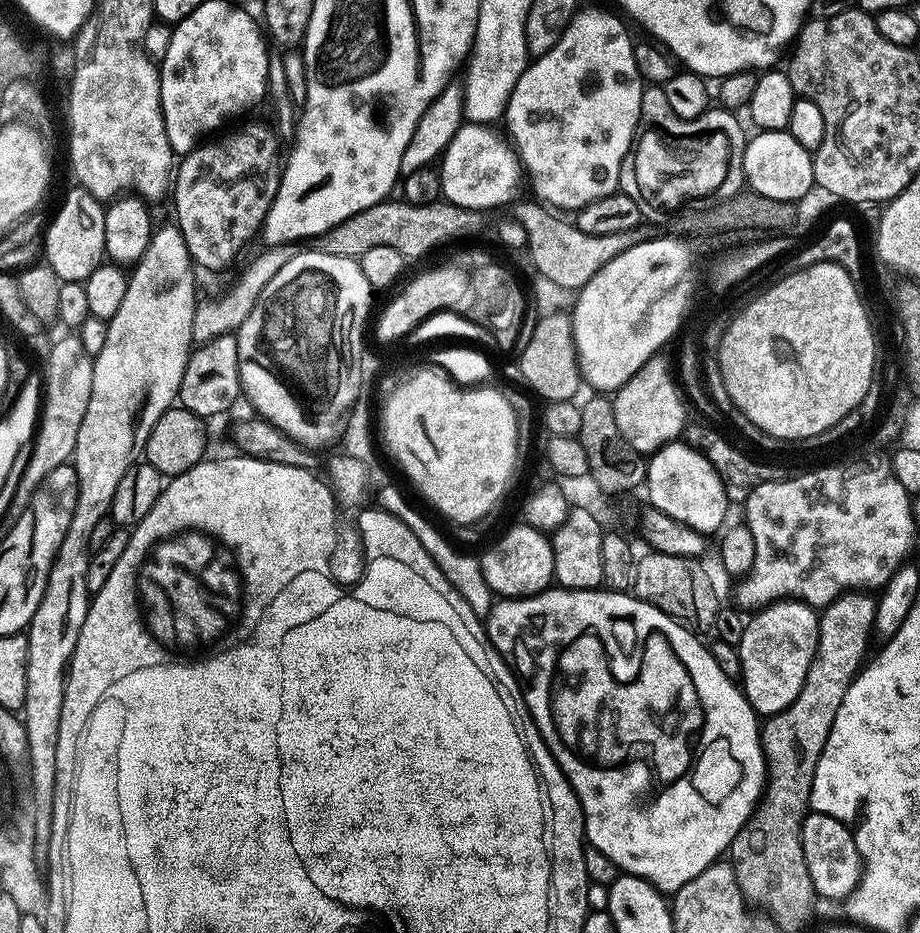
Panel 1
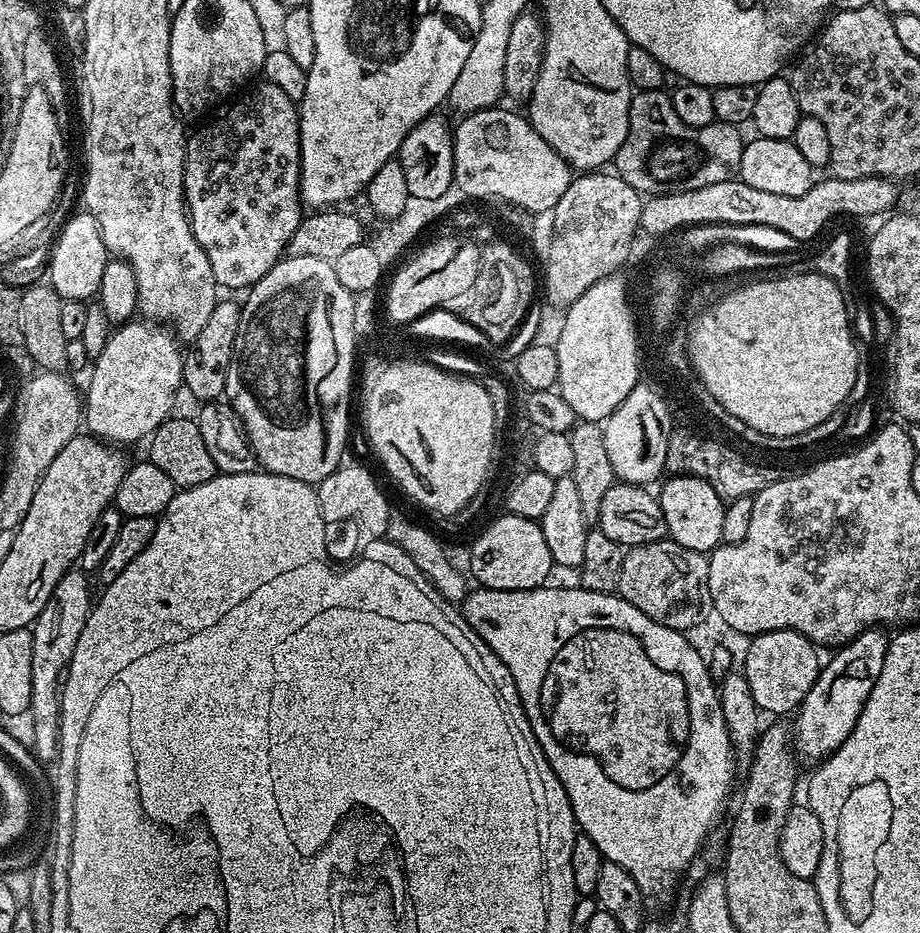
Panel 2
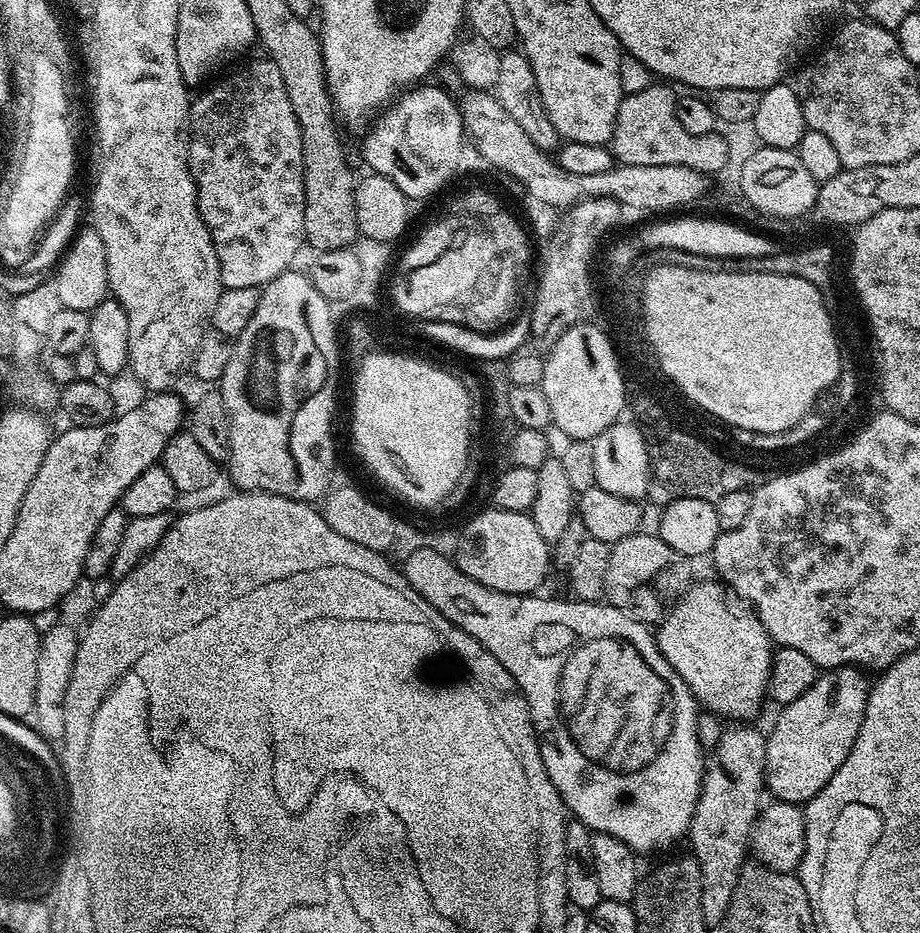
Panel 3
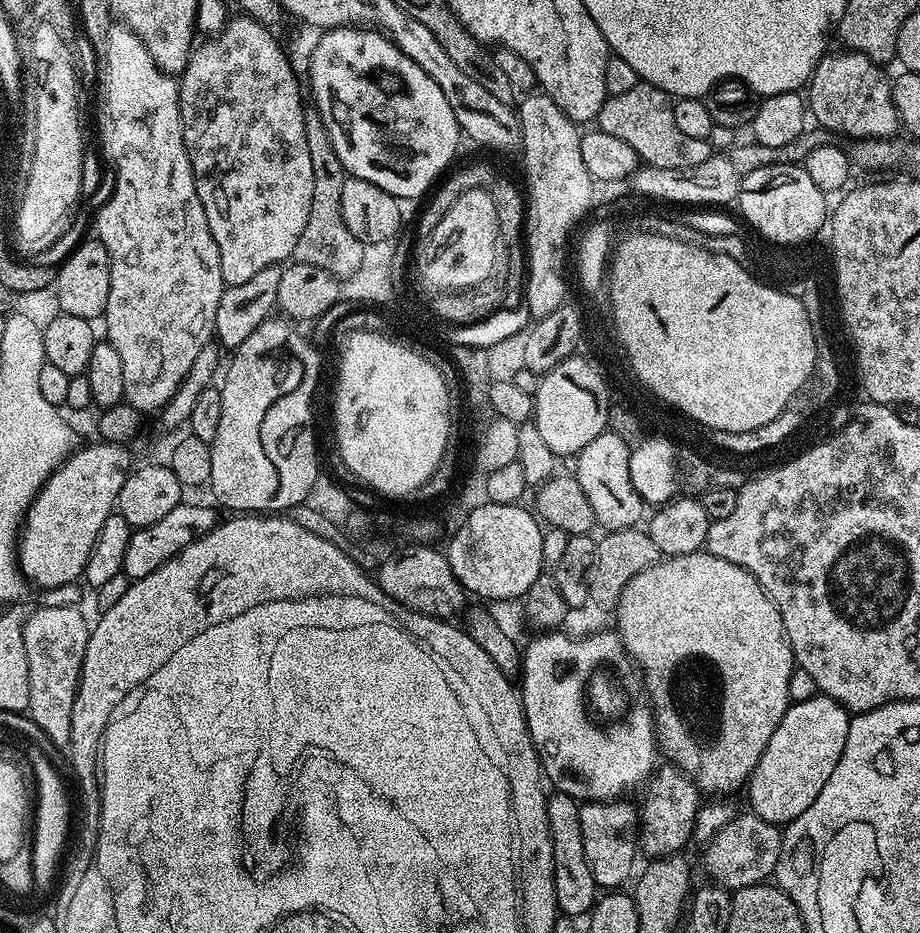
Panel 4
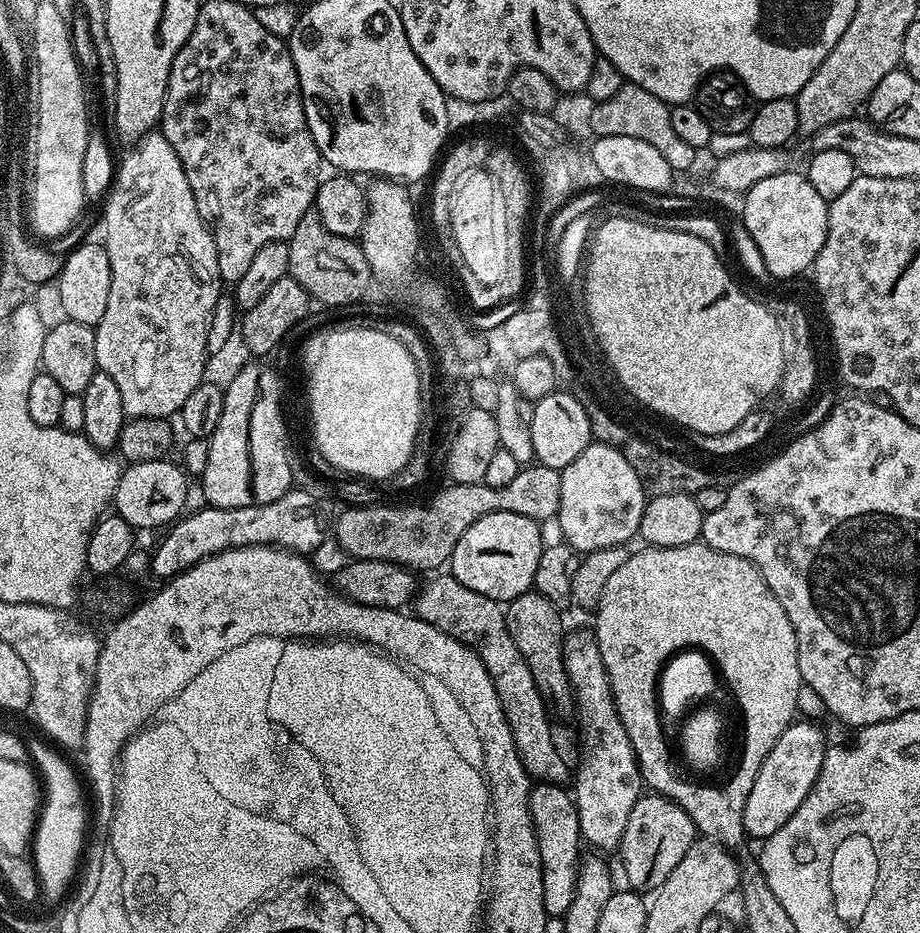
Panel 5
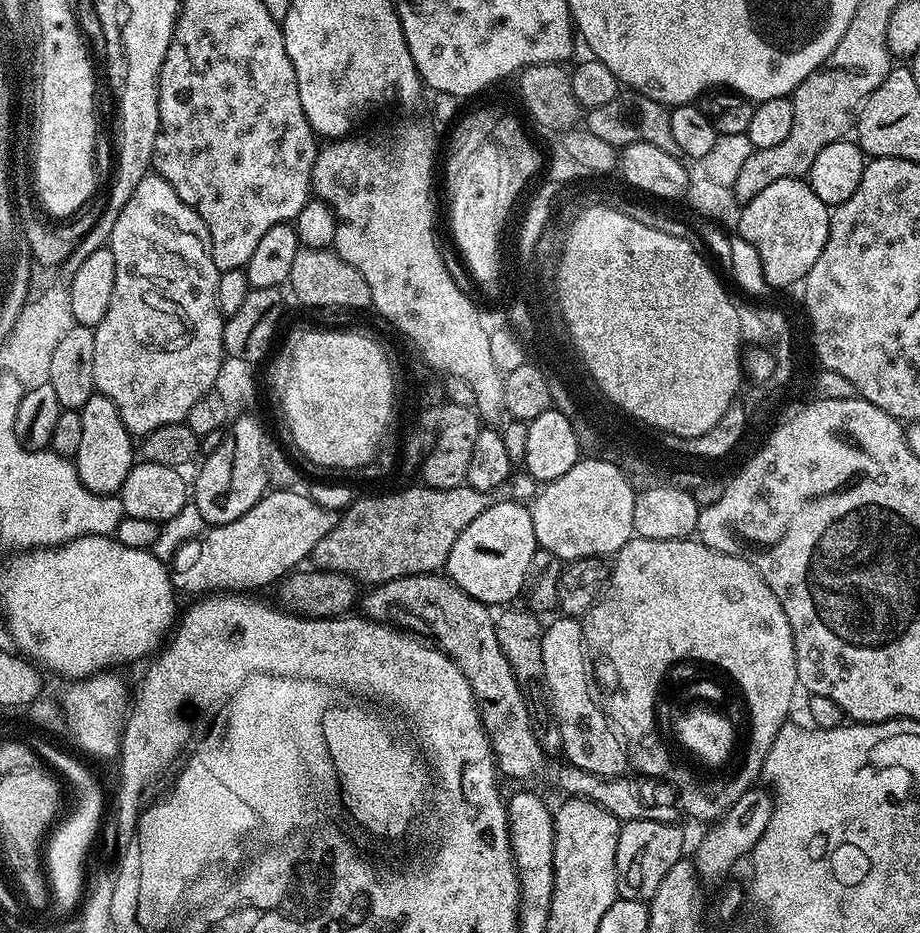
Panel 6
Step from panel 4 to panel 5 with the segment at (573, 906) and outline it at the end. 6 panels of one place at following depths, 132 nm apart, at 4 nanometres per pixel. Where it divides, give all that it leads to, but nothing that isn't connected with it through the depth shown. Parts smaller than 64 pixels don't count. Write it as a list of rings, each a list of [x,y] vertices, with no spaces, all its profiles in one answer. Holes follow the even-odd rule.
[[[533,783],[532,793],[528,799],[530,814],[534,822],[534,830],[538,838],[538,854],[542,854],[542,902],[550,914],[562,914],[570,910],[570,902],[574,902],[574,890],[578,882],[578,870],[582,859],[582,841],[580,839],[580,823],[578,810],[571,791],[558,784]]]

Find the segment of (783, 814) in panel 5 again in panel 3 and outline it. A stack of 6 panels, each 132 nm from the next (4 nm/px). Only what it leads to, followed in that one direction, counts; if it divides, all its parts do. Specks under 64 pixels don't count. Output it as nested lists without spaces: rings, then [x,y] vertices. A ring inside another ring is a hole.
[[[859,667],[830,668],[821,671],[816,677],[814,686],[802,694],[802,698],[794,698],[794,702],[783,705],[772,724],[772,733],[767,733],[764,745],[766,746],[766,762],[764,763],[764,782],[769,793],[773,792],[776,800],[787,804],[801,806],[815,798],[834,778],[838,766],[846,762],[850,750],[854,746],[854,738],[858,738],[858,730],[862,726],[862,718],[868,701],[870,680]]]

